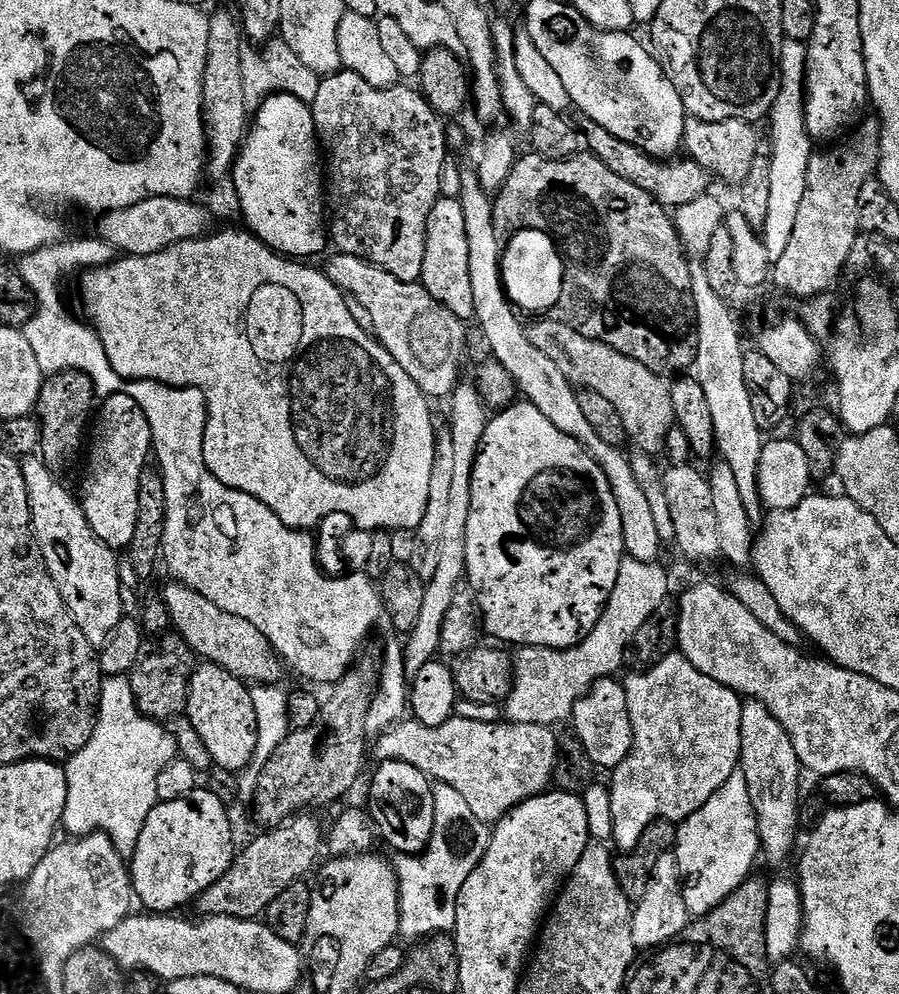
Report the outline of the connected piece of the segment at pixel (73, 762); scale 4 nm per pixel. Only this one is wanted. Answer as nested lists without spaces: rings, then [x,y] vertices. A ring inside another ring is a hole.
[[[104,699],[99,701],[91,738],[74,755],[68,757],[64,768],[62,828],[63,831],[65,828],[69,832],[67,834],[69,837],[79,838],[96,833],[112,837],[139,831],[150,810],[156,807],[159,801],[157,794],[159,773],[179,755],[177,740],[165,728],[165,725],[141,716],[133,705],[113,704],[112,701]]]

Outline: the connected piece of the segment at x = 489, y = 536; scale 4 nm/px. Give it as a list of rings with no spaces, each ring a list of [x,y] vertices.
[[[513,402],[487,421],[473,462],[464,575],[484,611],[484,628],[494,639],[525,648],[573,648],[604,613],[625,548],[608,479],[602,469],[594,469],[591,492],[584,481],[588,464],[585,446],[554,426],[532,403]]]

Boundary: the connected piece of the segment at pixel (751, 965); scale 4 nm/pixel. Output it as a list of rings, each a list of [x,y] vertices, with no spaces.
[[[749,878],[738,890],[725,898],[715,910],[701,919],[693,919],[680,932],[684,940],[698,940],[701,936],[708,939],[708,943],[719,945],[727,949],[728,953],[743,961],[753,976],[765,978],[769,971],[769,957],[765,951],[764,923],[767,916],[767,900],[769,889],[764,889],[764,884],[755,878]]]

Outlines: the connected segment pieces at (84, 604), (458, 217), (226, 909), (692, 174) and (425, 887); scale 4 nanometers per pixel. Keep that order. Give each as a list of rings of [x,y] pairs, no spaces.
[[[39,455],[23,457],[20,469],[32,511],[34,540],[40,555],[44,557],[44,564],[60,589],[60,597],[68,613],[76,619],[84,637],[94,646],[103,646],[119,627],[126,609],[120,572],[116,569],[117,553],[106,547],[90,530],[77,497],[73,493],[71,496],[52,477],[53,469]]]
[[[444,196],[437,200],[427,215],[419,279],[425,291],[462,322],[469,321],[474,315],[465,230],[465,215],[459,199]]]
[[[297,814],[286,818],[276,828],[269,828],[259,833],[257,840],[252,840],[244,849],[235,853],[232,865],[198,897],[198,903],[205,917],[233,916],[236,919],[255,920],[263,917],[278,894],[282,894],[287,887],[305,879],[308,871],[311,873],[317,867],[322,852],[322,828],[312,817],[312,814]]]
[[[605,135],[603,139],[604,142],[599,151],[602,153],[604,164],[610,166],[610,170],[614,170],[614,174],[618,174],[622,178],[634,182],[634,186],[646,190],[646,194],[650,194],[666,210],[680,209],[687,203],[694,202],[695,199],[709,195],[710,174],[697,160],[672,158],[667,162],[661,162],[659,159],[647,156],[633,144],[627,144],[613,136]]]
[[[436,782],[431,785],[433,801],[433,846],[427,849],[420,866],[411,864],[411,857],[399,855],[393,863],[396,874],[399,900],[399,933],[413,940],[422,940],[431,935],[448,934],[456,927],[456,900],[465,885],[466,878],[475,870],[490,839],[489,827],[482,822],[475,823],[474,836],[463,840],[462,831],[472,826],[469,819],[456,812],[465,809],[465,800],[452,787]]]

